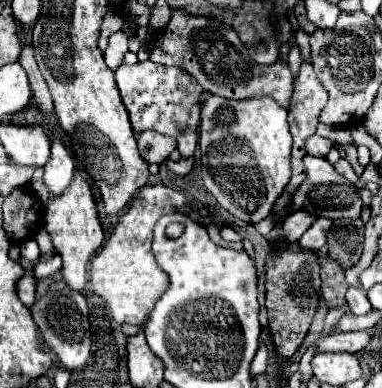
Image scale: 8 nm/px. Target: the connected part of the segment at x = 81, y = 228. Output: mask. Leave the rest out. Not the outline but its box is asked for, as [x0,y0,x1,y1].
[44,176,104,292]

